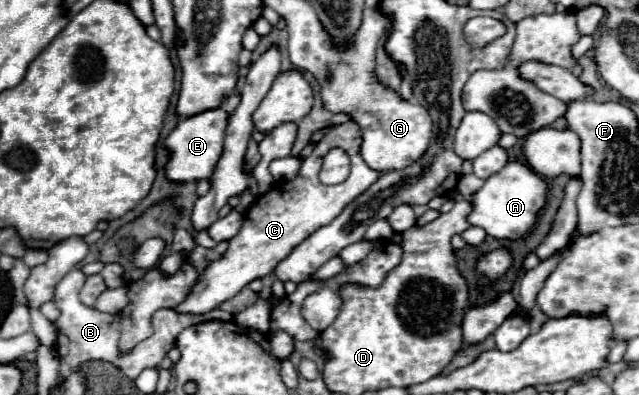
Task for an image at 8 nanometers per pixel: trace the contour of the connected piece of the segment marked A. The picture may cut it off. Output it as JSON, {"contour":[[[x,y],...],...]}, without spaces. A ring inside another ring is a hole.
{"contour":[[[509,162],[501,172],[487,178],[483,188],[473,196],[473,210],[469,214],[469,224],[483,228],[493,238],[517,240],[523,238],[535,224],[539,210],[547,198],[545,180],[521,162]]]}

